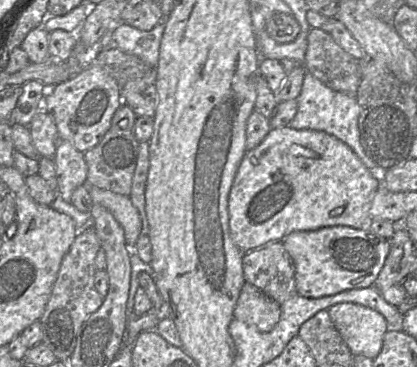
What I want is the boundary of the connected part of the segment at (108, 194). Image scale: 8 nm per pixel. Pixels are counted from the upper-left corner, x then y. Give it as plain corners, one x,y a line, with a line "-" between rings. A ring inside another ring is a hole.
88,185
88,191
93,204
100,204
112,213
123,228
126,243
129,247
133,247
140,235
142,221
130,196
91,185

